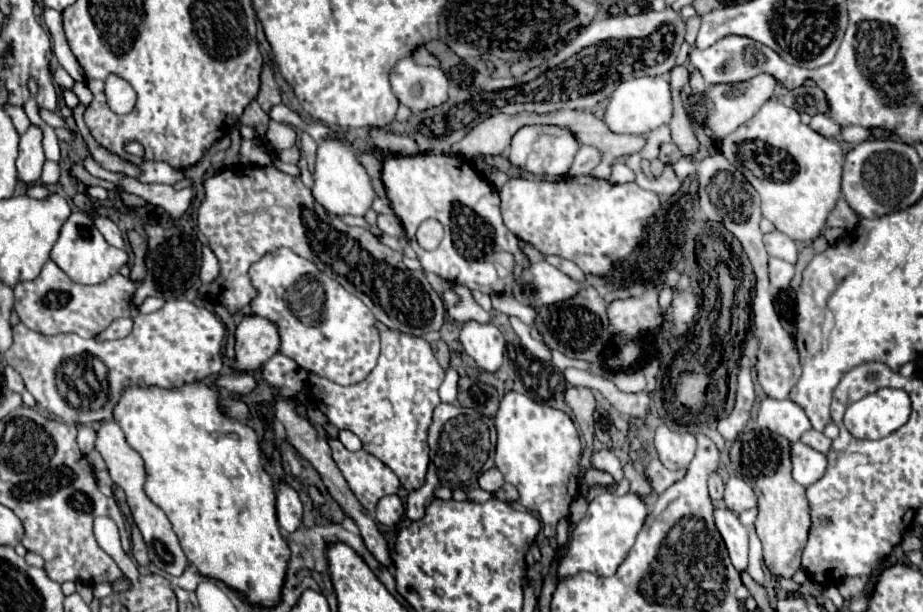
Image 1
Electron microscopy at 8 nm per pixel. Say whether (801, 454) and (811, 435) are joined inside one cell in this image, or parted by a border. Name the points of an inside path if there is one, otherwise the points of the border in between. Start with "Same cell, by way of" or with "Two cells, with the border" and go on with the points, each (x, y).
Two cells, with the border (800, 441), (802, 441), (804, 444), (807, 444), (810, 448), (813, 448), (814, 450), (817, 450), (818, 452), (827, 455)

